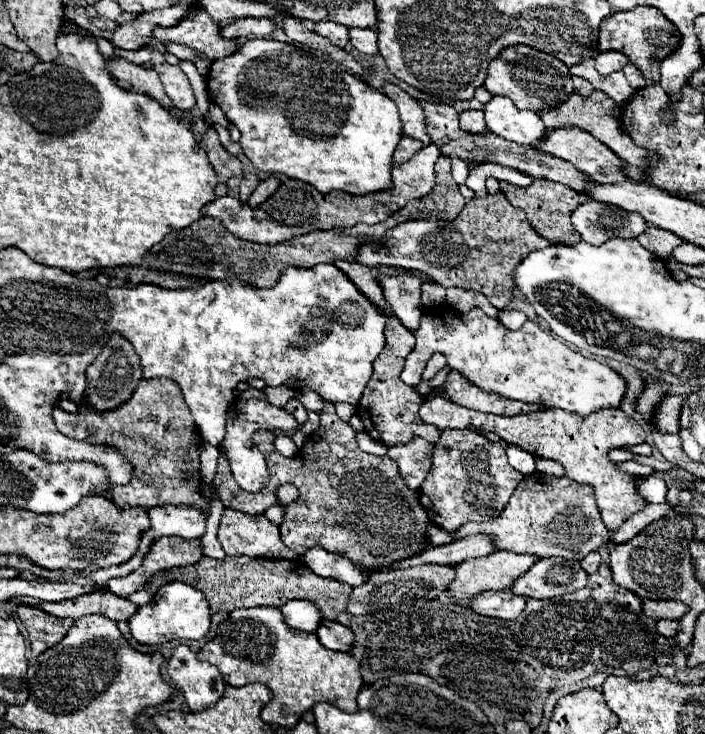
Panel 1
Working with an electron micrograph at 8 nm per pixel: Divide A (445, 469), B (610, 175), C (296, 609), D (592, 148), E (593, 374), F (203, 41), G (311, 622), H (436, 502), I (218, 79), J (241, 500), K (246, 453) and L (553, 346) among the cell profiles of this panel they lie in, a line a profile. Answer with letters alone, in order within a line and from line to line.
A H
B D
C G
E L
F
I
J
K

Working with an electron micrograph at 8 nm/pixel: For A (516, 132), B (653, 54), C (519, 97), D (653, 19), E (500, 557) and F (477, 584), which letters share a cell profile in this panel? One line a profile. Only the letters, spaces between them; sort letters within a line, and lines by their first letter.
A
B D
C
E F

